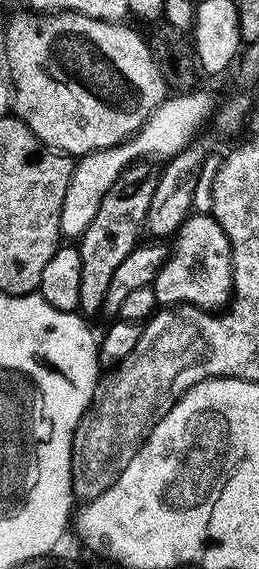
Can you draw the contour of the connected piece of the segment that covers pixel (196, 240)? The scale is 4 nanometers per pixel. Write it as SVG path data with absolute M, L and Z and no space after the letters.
M197 214L187 218L178 231L170 261L156 276L152 289L162 308L195 306L197 310L222 312L231 305L234 293L234 249L213 216Z

